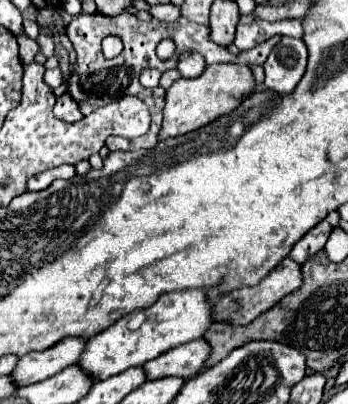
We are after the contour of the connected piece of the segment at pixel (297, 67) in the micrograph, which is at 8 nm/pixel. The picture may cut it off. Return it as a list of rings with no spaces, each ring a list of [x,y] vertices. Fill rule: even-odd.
[[[281,36],[271,54],[267,56],[265,68],[265,86],[285,94],[295,88],[295,84],[305,74],[307,66],[307,48],[301,38]]]

